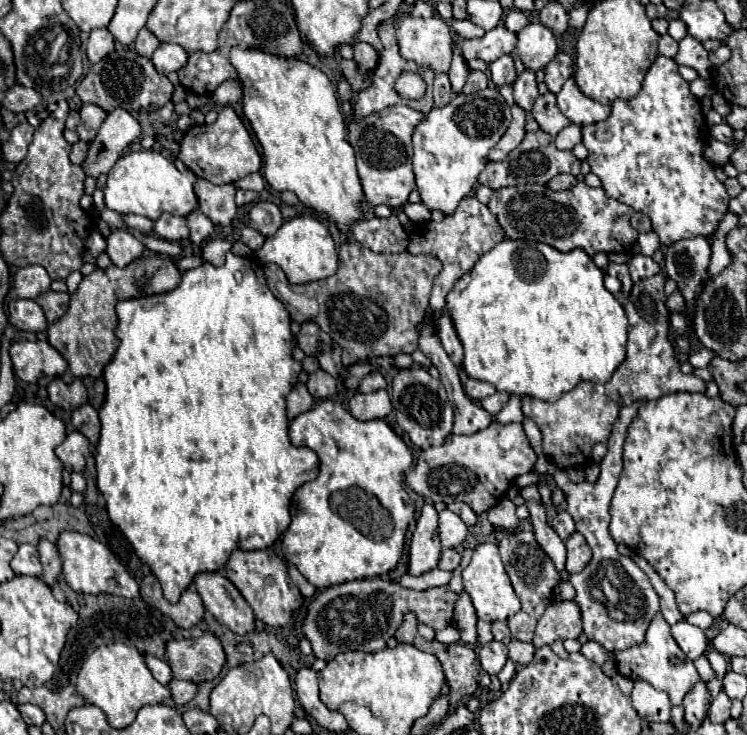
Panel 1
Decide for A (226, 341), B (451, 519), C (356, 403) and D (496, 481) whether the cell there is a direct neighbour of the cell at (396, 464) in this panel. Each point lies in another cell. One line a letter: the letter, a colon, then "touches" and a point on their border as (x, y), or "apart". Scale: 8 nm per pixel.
A: touches (303, 483)
B: apart
C: touches (361, 419)
D: touches (405, 472)

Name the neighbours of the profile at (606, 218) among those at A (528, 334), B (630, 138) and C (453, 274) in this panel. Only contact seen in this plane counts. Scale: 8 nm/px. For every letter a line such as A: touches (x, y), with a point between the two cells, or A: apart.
A: touches (550, 245)
B: touches (617, 199)
C: touches (497, 220)

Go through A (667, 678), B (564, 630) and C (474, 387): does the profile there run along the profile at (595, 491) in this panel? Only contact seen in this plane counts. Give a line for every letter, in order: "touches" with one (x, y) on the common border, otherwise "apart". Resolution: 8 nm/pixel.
A: touches (643, 637)
B: touches (580, 614)
C: apart

